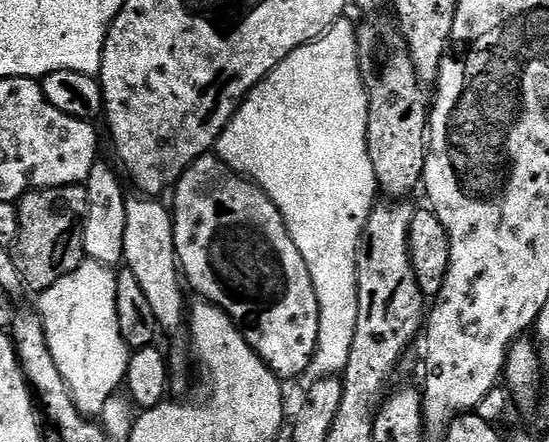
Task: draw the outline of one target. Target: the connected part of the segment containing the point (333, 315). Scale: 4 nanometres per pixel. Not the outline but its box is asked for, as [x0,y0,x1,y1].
[216,19,380,383]

